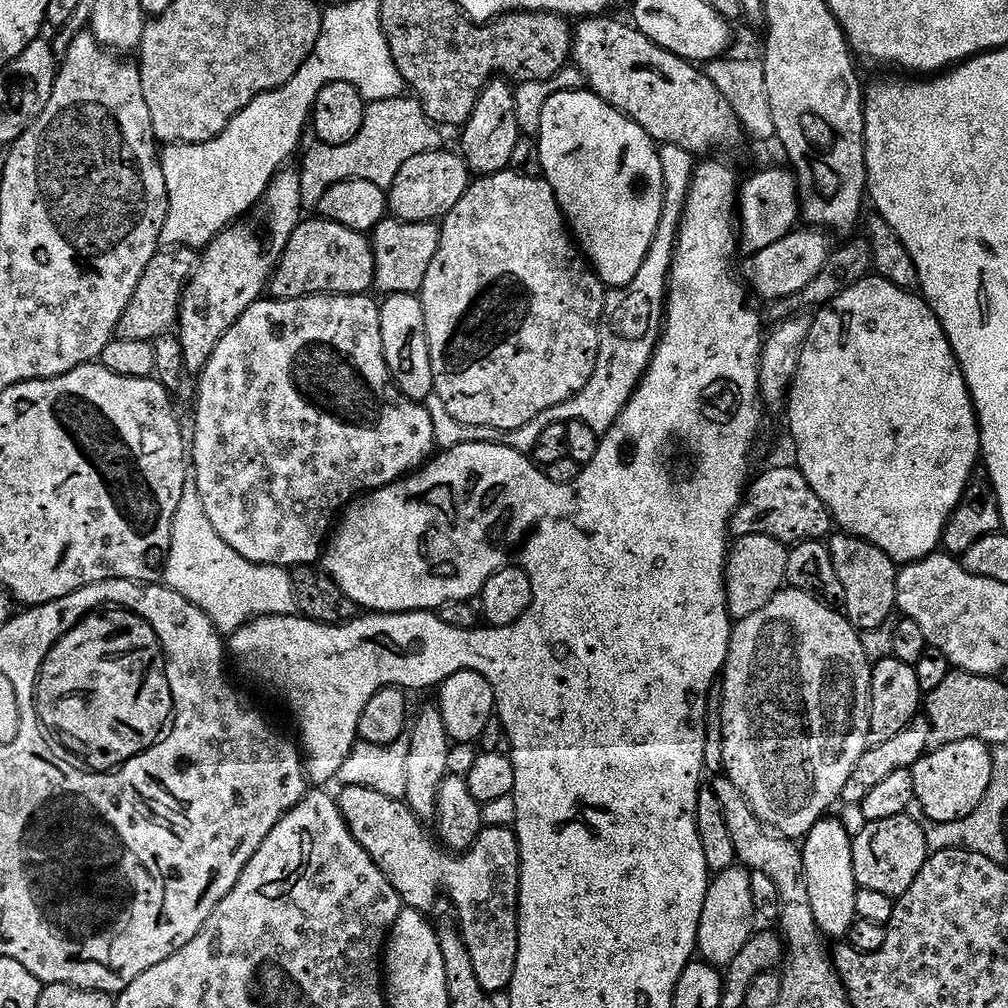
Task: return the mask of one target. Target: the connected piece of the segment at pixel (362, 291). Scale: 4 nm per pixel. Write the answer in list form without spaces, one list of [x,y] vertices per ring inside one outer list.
[[[305,219],[294,234],[290,234],[290,242],[286,242],[286,250],[280,255],[280,262],[272,274],[271,295],[278,300],[301,300],[307,296],[362,296],[371,293],[376,282],[371,239],[365,233],[338,226],[338,222],[315,219]]]

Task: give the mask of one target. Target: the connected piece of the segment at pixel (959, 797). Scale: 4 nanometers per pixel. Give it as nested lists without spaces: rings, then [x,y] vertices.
[[[966,738],[962,742],[950,742],[933,747],[912,769],[915,803],[920,804],[923,819],[934,822],[958,822],[974,810],[986,798],[992,777],[993,749],[981,740]]]

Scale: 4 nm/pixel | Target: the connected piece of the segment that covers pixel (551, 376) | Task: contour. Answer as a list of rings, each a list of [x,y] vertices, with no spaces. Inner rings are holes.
[[[509,170],[473,179],[466,194],[462,194],[462,202],[458,202],[458,206],[454,206],[454,210],[450,210],[450,214],[445,216],[440,224],[438,254],[434,254],[430,270],[426,270],[426,282],[420,287],[418,295],[424,311],[426,338],[430,346],[434,394],[442,398],[442,402],[446,402],[450,418],[458,418],[458,422],[470,426],[490,426],[503,432],[518,430],[518,426],[526,426],[526,422],[538,418],[538,414],[577,396],[594,374],[606,289],[570,235],[570,229],[558,206],[554,190],[547,180],[539,176],[523,176]]]

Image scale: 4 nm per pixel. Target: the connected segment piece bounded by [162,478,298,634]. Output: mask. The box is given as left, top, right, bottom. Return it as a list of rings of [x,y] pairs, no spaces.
[[[190,478],[186,482],[186,486],[182,490],[182,502],[178,502],[178,510],[174,514],[174,522],[172,523],[172,537],[170,538],[170,550],[168,551],[168,559],[165,560],[162,569],[162,580],[167,587],[173,588],[178,594],[182,594],[182,598],[186,598],[194,606],[198,606],[198,610],[202,610],[210,618],[210,622],[216,627],[217,632],[221,634],[231,634],[250,620],[255,620],[258,616],[290,616],[297,611],[296,592],[292,589],[292,578],[287,568],[275,568],[269,564],[255,564],[246,558],[242,558],[242,554],[238,554],[238,550],[234,550],[230,546],[226,546],[226,542],[222,542],[222,538],[218,538],[218,534],[214,530],[214,526],[210,526],[210,518],[206,518],[206,510],[202,506],[202,498],[198,494],[198,482],[194,478]]]

